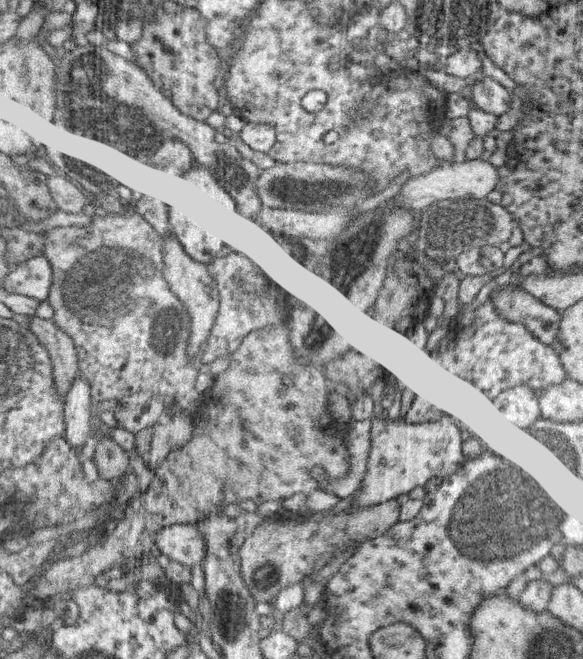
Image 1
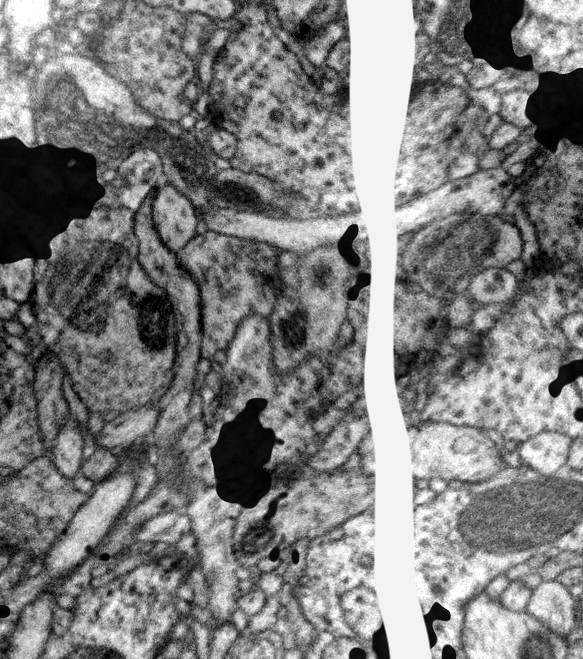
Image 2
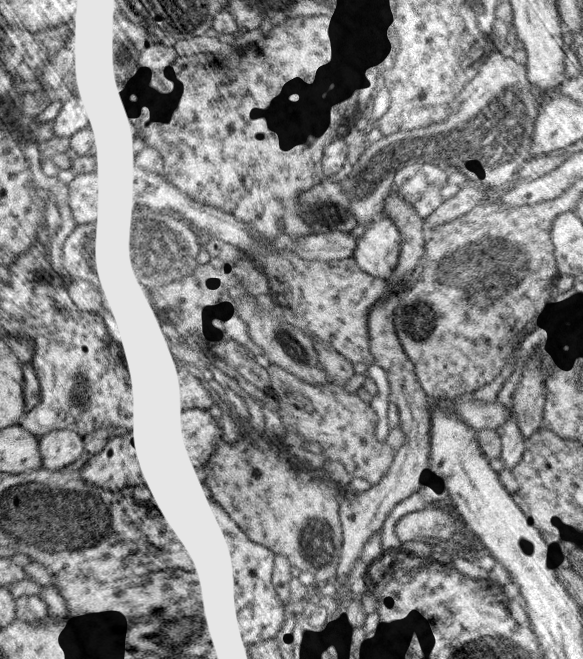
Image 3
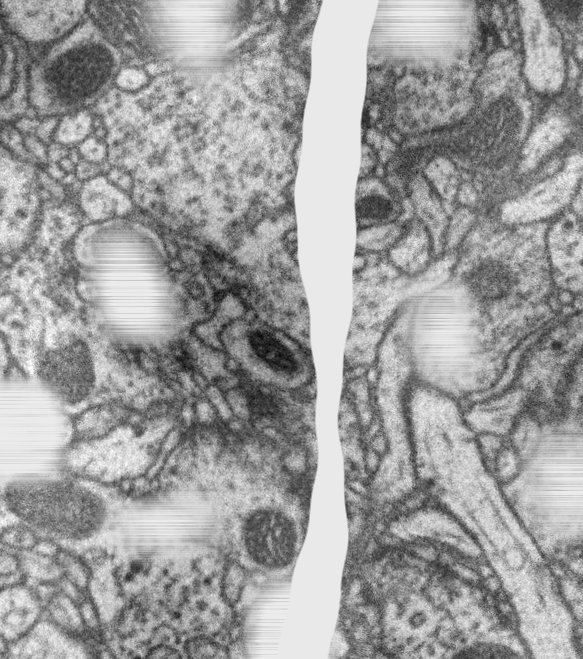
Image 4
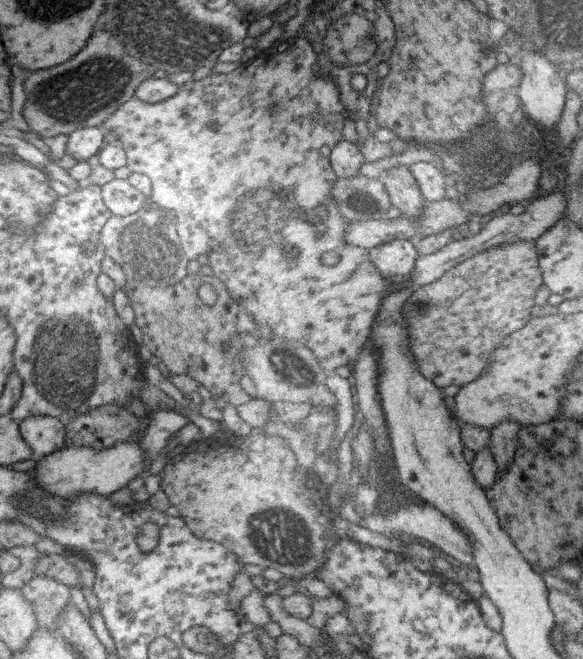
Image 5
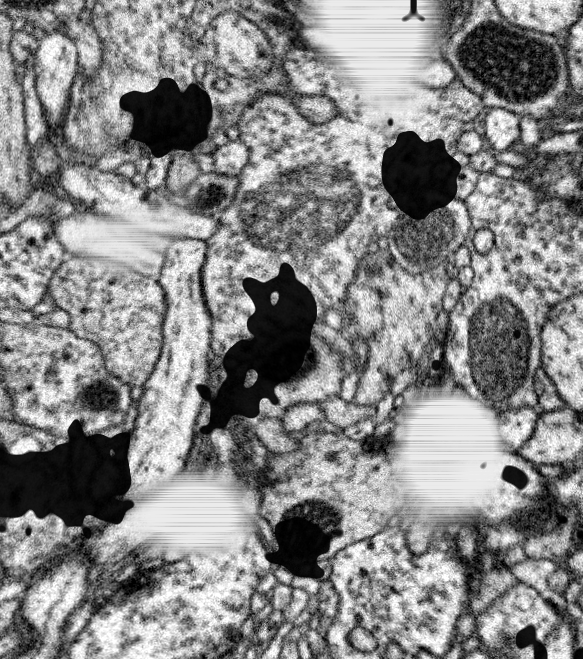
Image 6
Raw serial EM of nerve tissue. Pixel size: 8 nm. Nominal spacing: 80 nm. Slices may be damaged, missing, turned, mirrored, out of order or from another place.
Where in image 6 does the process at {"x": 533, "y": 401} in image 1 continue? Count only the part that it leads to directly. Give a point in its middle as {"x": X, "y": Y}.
{"x": 514, "y": 429}

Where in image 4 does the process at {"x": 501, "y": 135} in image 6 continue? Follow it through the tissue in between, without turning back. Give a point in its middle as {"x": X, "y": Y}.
{"x": 73, "y": 128}

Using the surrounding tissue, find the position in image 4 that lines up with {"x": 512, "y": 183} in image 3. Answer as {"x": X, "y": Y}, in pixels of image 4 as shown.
{"x": 514, "y": 191}

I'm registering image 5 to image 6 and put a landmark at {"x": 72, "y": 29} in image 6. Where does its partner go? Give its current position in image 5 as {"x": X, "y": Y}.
{"x": 525, "y": 71}

